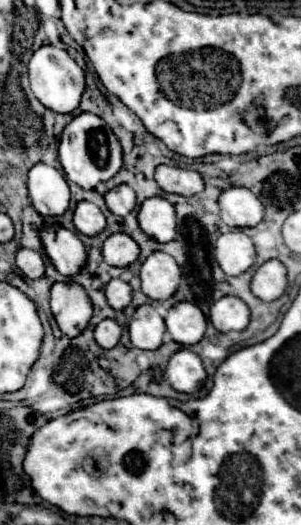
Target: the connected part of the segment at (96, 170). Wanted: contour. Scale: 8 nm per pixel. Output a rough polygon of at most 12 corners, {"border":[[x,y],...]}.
{"border":[[80,113],[58,155],[84,189],[122,167],[122,145],[104,119]]}

